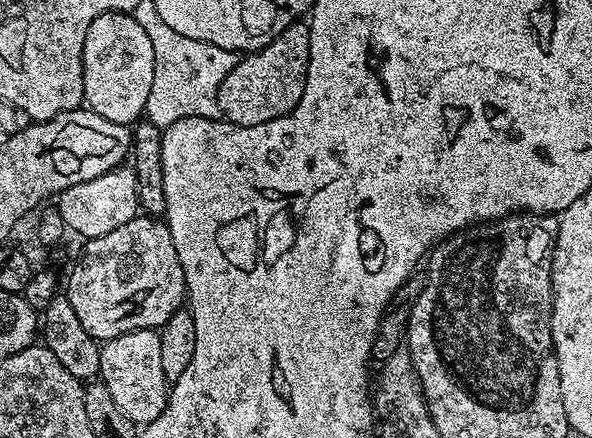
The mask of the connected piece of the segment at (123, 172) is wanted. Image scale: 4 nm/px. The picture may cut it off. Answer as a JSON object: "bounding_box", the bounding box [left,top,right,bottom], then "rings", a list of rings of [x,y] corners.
{"bounding_box":[55,166,139,238],"rings":[[[129,166],[112,168],[107,174],[99,174],[99,178],[91,178],[91,182],[79,182],[60,192],[56,200],[55,207],[68,231],[78,232],[81,238],[111,234],[111,230],[123,226],[123,222],[131,222],[139,214],[136,174]]]}

